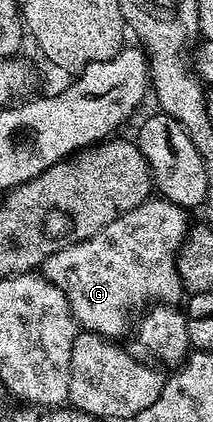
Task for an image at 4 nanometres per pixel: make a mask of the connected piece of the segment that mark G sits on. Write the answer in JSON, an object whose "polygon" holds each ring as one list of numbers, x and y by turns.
{"polygon":[[144,200,115,222,107,222,99,234,51,254,45,259,43,275,65,292,73,317,84,331,121,338,117,336,128,330,133,312,140,313,154,302,172,306,182,303,177,253,191,227,191,220,185,216,186,209,170,200]]}

